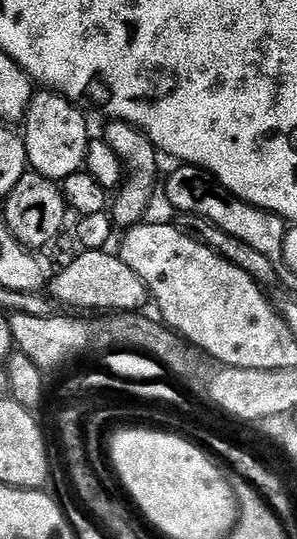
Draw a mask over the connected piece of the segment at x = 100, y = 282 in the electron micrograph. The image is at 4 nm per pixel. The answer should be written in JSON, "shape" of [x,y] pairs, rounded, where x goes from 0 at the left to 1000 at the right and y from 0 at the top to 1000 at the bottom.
{"shape":[[[370,464],[337,468],[259,469],[266,475],[185,516],[168,527],[165,547],[199,566],[226,564],[226,573],[279,571],[290,579],[384,579],[370,583],[451,583],[488,564],[498,564],[498,544],[485,523],[431,501],[407,473],[370,469]]]}

